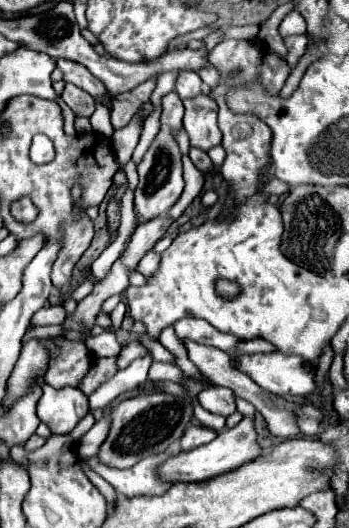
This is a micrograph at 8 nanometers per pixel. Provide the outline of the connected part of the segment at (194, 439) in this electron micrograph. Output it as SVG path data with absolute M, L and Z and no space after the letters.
M190 425L190 427L184 431L182 439L180 439L180 449L182 449L182 451L190 451L190 449L194 449L194 447L198 447L198 445L210 443L214 437L216 437L216 431L212 431L212 429L208 429L208 427Z

